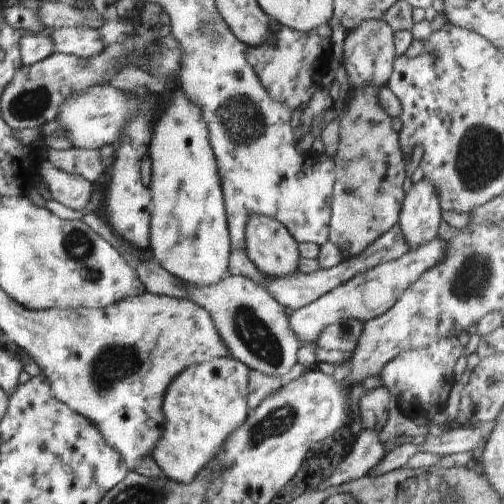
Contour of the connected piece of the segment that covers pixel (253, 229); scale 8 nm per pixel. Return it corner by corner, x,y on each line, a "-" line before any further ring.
250,213
245,222
245,255
254,262
256,268
266,277
283,277
298,271
298,243
290,231
275,218

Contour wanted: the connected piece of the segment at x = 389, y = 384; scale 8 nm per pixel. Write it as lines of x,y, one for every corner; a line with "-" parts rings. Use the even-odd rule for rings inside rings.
444,337
418,350
402,351
384,366
380,372
383,386
396,397
398,410
406,418
414,421
424,417
431,421
438,412
445,410
448,395
457,378
452,370
461,351
462,346
457,340

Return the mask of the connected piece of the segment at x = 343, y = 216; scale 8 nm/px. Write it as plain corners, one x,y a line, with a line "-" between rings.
358,90
350,99
349,105
340,115
339,144
336,158
336,184
331,200
331,217
328,223
328,241
339,246
345,257
359,255
371,242
388,232
399,222
401,204
405,195
403,182
406,178
406,165
400,148
399,136
392,127
392,118
378,104
370,104
368,98

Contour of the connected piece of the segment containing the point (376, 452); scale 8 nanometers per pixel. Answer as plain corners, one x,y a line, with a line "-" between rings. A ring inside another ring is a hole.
362,429
359,433
350,451
343,458
343,462
340,462
338,467
330,474
328,478
324,478
326,482
322,484
324,488
328,486
340,486
344,482
350,482
357,478
366,476
370,470
375,467
382,457
386,454
386,445
383,445
379,439
380,429

